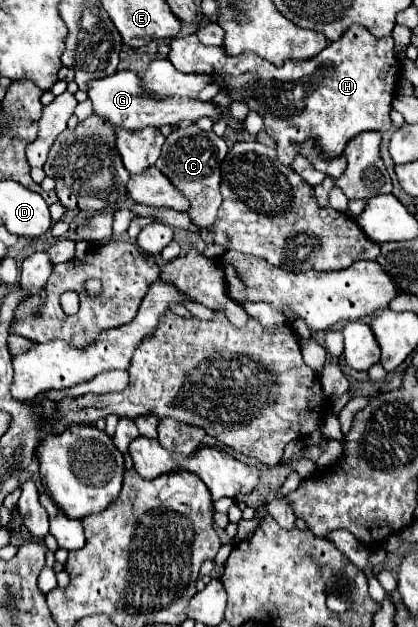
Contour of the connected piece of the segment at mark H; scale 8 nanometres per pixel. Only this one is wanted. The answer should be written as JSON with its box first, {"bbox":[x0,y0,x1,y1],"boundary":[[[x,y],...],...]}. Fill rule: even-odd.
{"bbox":[168,24,400,166],"boundary":[[[352,24],[340,40],[330,42],[312,60],[288,60],[280,68],[270,64],[268,60],[256,56],[254,52],[226,56],[224,48],[204,46],[194,34],[174,38],[170,44],[168,60],[180,72],[186,72],[186,74],[190,74],[190,72],[212,74],[216,80],[224,82],[224,94],[230,100],[250,102],[250,108],[264,116],[264,122],[266,122],[264,130],[276,140],[278,160],[284,162],[286,166],[292,164],[292,160],[298,154],[298,146],[310,136],[318,140],[318,146],[322,148],[324,156],[332,158],[332,156],[340,156],[344,152],[344,146],[352,136],[366,132],[366,130],[386,132],[392,126],[390,110],[392,110],[394,88],[396,88],[396,82],[400,76],[400,64],[396,62],[396,56],[394,56],[394,40],[392,40],[392,36],[374,38],[368,30],[364,30],[358,24]]]}

